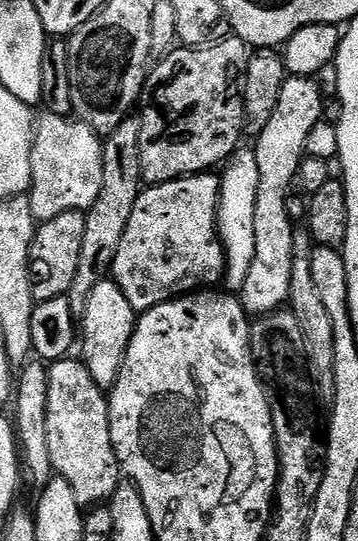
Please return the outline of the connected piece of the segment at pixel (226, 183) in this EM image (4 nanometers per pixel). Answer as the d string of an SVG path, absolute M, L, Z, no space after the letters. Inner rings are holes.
M241 145L223 164L220 175L220 203L216 207L216 225L224 243L228 262L224 269L223 286L239 293L254 261L254 201L258 201L258 157L251 146Z

